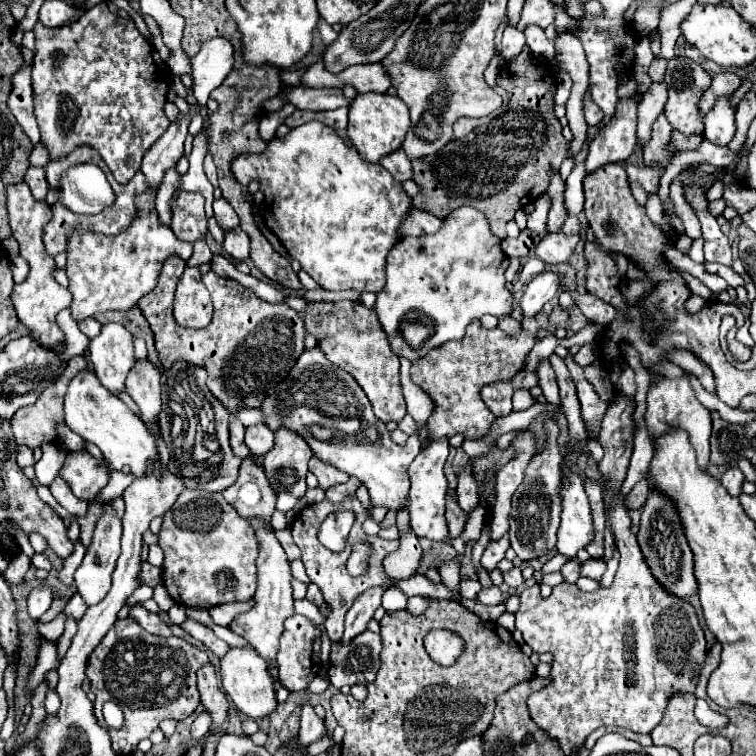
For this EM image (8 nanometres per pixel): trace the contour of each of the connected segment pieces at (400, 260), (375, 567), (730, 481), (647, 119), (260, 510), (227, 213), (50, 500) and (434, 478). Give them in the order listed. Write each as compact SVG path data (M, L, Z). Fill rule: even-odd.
M460 207L442 221L438 233L402 237L392 247L386 263L386 287L376 295L376 315L396 355L414 361L446 341L460 341L472 319L480 319L486 313L494 317L510 313L512 293L506 289L504 279L510 259L502 251L500 243L502 241L492 233L490 223L482 211L474 207Z
M350 495L350 497L346 497L346 499L340 501L340 503L332 503L332 501L324 499L322 503L316 503L316 505L312 505L312 507L306 507L306 509L302 509L302 511L296 515L296 519L294 519L294 523L292 523L292 537L294 537L294 543L298 545L298 549L302 551L302 563L304 563L304 567L306 567L306 573L308 573L310 581L320 587L320 591L322 591L322 595L324 595L324 601L326 601L328 607L330 607L330 615L328 615L328 619L326 619L326 631L328 631L328 637L330 637L332 641L340 641L340 639L342 639L342 635L344 635L344 615L346 615L346 611L352 607L354 599L356 599L362 591L366 591L366 589L370 589L370 587L374 587L374 585L394 585L394 583L396 583L396 579L392 579L392 577L384 571L382 561L384 561L384 557L386 557L388 553L396 551L396 549L400 547L400 543L398 543L398 539L396 539L396 541L386 541L386 539L382 539L382 537L378 537L378 535L374 535L374 537L366 535L366 533L362 531L364 519L366 519L366 509L364 509L364 505L358 501L356 495ZM340 509L352 509L352 511L356 511L356 523L352 525L352 531L350 531L350 539L348 539L346 549L340 551L340 553L334 553L334 551L328 551L328 549L318 541L316 531L318 531L320 523L324 521L324 517L326 517L330 511L340 511ZM358 539L366 539L368 543L372 543L372 547L374 547L374 559L370 561L370 571L368 571L368 575L364 575L362 579L352 579L352 577L348 575L344 563L346 563L346 559L348 559L348 555L350 555L352 543L356 543Z
M730 467L724 471L722 475L722 485L726 487L726 491L734 497L740 495L740 489L742 489L742 483L744 483L744 473L738 469L738 467Z
M652 83L652 87L642 95L638 105L638 143L644 147L650 141L652 125L666 105L666 83Z
M252 455L242 461L236 483L230 485L222 495L244 519L260 517L270 521L272 513L276 511L276 493L270 487L262 465L258 465Z
M218 199L214 203L214 217L224 231L232 231L232 229L240 227L240 219L238 219L236 211L230 207L230 203L226 203L226 199Z
M38 485L38 497L40 497L44 503L48 503L60 517L76 517L76 515L70 515L70 513L54 499L54 495L50 493L50 489L48 489L46 485Z
M448 439L430 441L418 457L408 467L410 477L410 493L408 493L408 511L410 511L410 527L418 537L428 537L434 541L444 541L448 537L446 519L444 519L444 493L448 487L444 475L444 463L448 459Z

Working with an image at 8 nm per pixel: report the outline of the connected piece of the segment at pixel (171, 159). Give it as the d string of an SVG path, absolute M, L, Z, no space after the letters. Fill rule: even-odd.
M190 103L190 113L180 113L178 119L170 123L166 133L146 151L140 169L146 175L148 185L158 187L166 169L172 169L178 163L178 159L184 155L184 139L188 133L188 125L192 117L198 115L200 111L202 105Z

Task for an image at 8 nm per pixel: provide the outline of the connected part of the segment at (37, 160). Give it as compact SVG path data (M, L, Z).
M42 141L36 143L36 147L32 149L32 155L30 155L30 163L36 167L46 167L48 161L50 161L50 151L46 149L46 145Z

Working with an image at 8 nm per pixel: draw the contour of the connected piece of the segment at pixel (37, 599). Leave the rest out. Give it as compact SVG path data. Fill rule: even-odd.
M38 585L30 591L28 595L28 613L34 621L38 621L50 607L52 603L52 593L50 593L50 587L48 585Z

